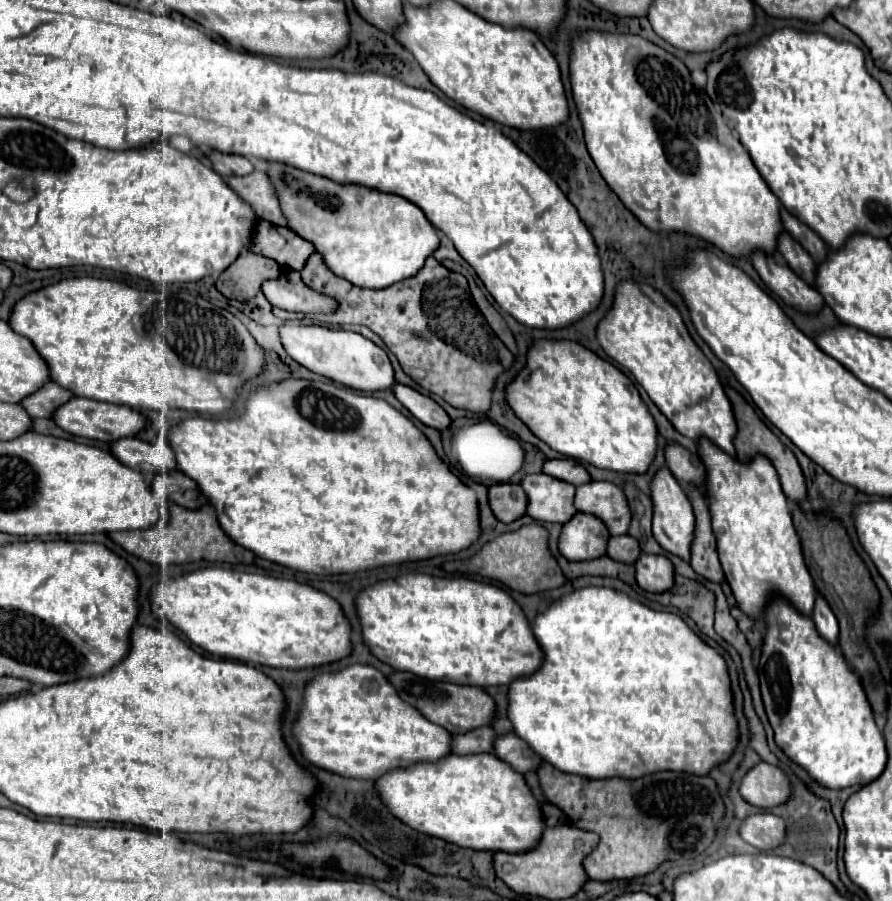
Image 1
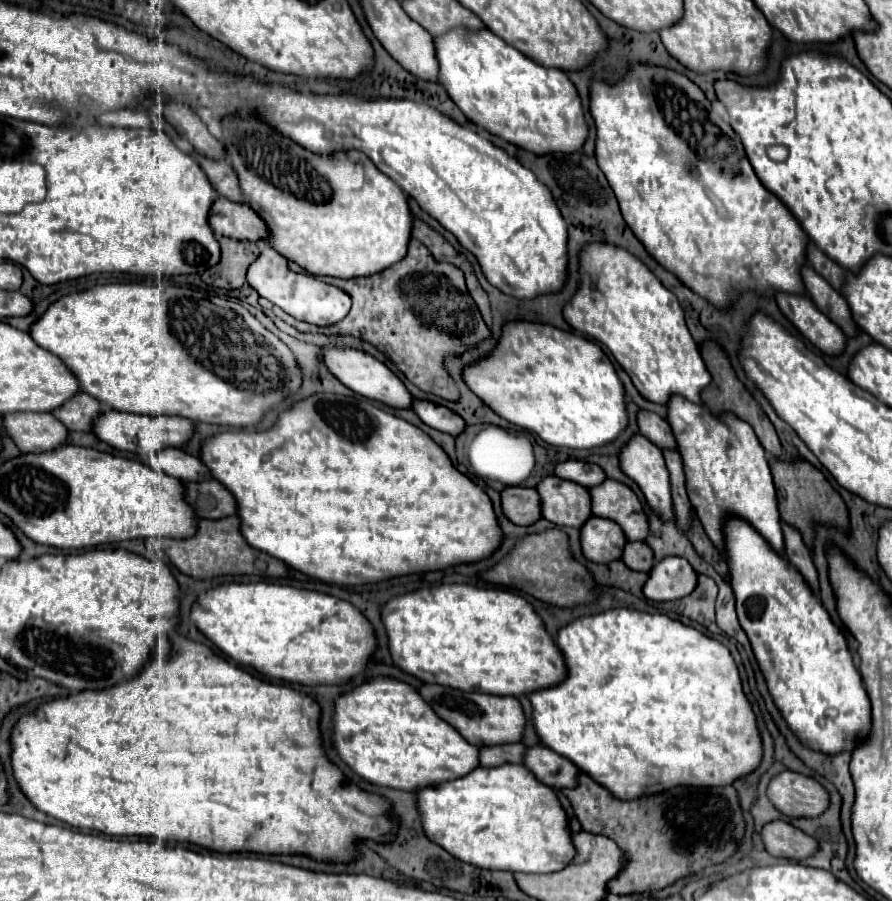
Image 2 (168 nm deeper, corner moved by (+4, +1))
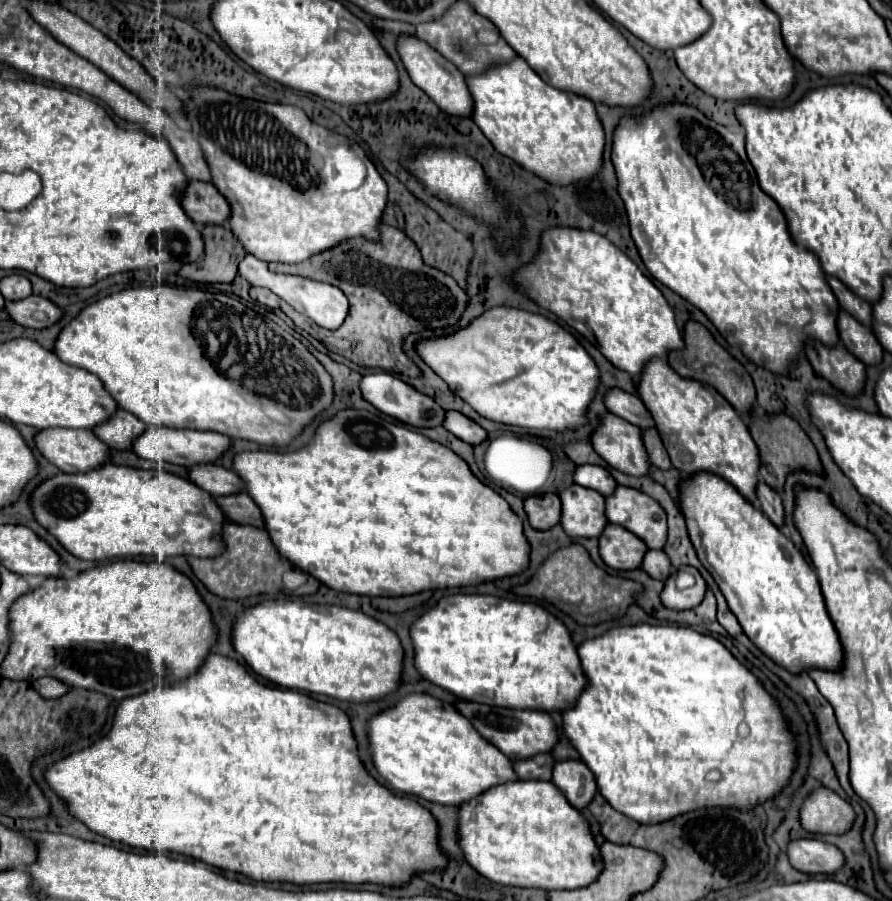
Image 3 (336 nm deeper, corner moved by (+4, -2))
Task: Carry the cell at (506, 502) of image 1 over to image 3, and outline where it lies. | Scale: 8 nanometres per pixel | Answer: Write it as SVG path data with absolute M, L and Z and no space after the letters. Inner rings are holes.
M554 492L524 498L524 512L534 530L548 530L560 522L560 498Z

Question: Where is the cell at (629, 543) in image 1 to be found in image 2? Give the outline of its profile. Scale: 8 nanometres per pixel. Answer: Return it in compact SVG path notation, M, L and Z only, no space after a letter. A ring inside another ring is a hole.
M632 541L632 543L626 543L622 561L624 561L630 569L634 569L634 571L650 573L650 569L654 567L654 553L652 553L652 549L650 549L646 543L642 543L642 541Z

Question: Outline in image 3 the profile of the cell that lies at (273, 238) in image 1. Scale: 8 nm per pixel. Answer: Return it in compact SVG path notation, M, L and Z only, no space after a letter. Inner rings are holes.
M190 180L190 186L182 196L182 204L186 214L198 226L226 224L232 214L228 200L216 190L214 184L196 184L196 180Z

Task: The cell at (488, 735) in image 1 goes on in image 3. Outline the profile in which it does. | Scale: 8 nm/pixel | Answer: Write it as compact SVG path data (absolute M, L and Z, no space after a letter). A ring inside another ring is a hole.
M536 754L524 760L512 760L512 768L522 780L550 780L554 758L550 754Z

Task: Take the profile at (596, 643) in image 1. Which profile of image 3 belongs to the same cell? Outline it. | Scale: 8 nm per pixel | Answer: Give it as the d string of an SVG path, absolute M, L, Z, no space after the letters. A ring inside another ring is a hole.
M634 624L634 626L616 626L604 632L602 636L584 640L578 644L578 656L582 662L582 672L588 678L588 686L580 692L576 700L576 708L562 712L564 736L578 750L582 762L596 776L596 784L600 794L608 800L608 804L626 814L628 818L640 824L664 822L680 812L690 812L702 806L736 806L750 808L774 796L774 792L788 780L794 768L794 742L786 730L784 718L776 706L776 702L768 696L768 692L758 684L758 680L748 672L728 648L724 648L712 636L698 634L692 628L676 628L676 626L652 626L652 624Z

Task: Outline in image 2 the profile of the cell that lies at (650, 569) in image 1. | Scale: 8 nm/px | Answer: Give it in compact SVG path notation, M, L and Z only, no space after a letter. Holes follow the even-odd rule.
M666 557L654 565L644 585L644 595L652 601L674 601L690 595L698 583L698 575L680 557Z

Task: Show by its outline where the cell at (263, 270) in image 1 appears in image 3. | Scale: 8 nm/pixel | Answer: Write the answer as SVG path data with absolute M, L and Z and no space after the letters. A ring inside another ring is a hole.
M208 226L202 228L206 254L200 264L190 264L182 268L182 276L194 282L224 282L232 284L238 276L238 264L246 256L244 246L232 234L230 228L224 226Z

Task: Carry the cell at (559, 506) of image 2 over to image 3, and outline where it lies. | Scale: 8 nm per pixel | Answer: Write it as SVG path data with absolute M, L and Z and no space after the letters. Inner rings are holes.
M578 484L560 492L562 514L560 524L572 538L598 538L608 524L604 516L604 496L596 490L582 488Z

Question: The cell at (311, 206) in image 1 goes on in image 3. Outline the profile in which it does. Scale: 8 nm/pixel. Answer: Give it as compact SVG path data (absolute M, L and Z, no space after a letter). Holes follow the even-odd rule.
M192 88L188 90L190 94L190 104L186 104L186 118L190 122L192 132L198 136L204 154L208 156L208 164L212 164L212 182L214 186L220 190L220 194L230 202L232 208L232 216L230 216L230 228L232 232L238 236L238 240L244 244L244 248L248 250L248 254L264 260L264 262L286 262L286 264L300 264L304 260L308 260L310 256L316 256L320 252L326 252L346 240L352 238L366 238L370 242L378 242L380 240L380 224L382 224L382 216L384 216L384 208L388 204L388 186L384 182L384 178L378 174L376 166L372 164L372 160L366 156L366 152L362 150L362 146L356 140L350 140L346 136L334 134L318 124L314 124L304 110L296 108L296 106L284 106L284 104L268 104L268 102L260 102L260 100L248 100L248 98L240 98L234 94L228 94L224 90L216 90L216 88ZM322 146L326 146L328 154L324 156L322 162Z

